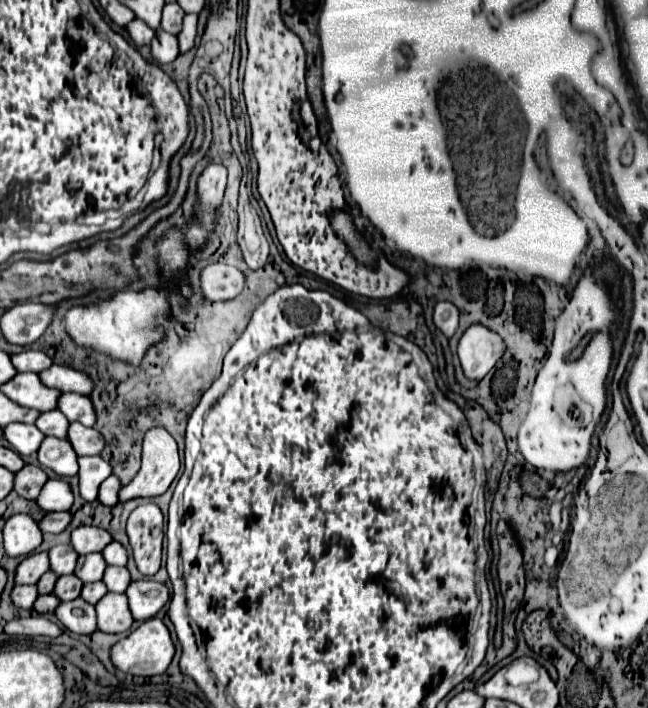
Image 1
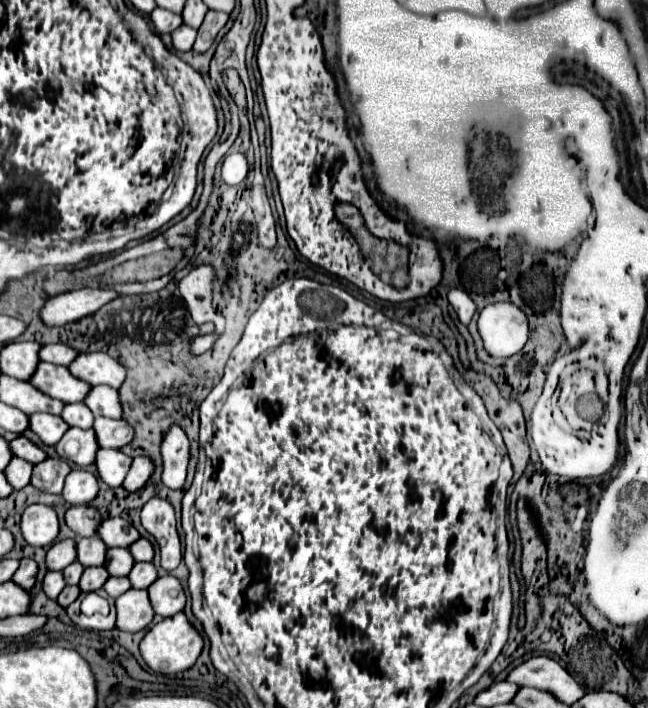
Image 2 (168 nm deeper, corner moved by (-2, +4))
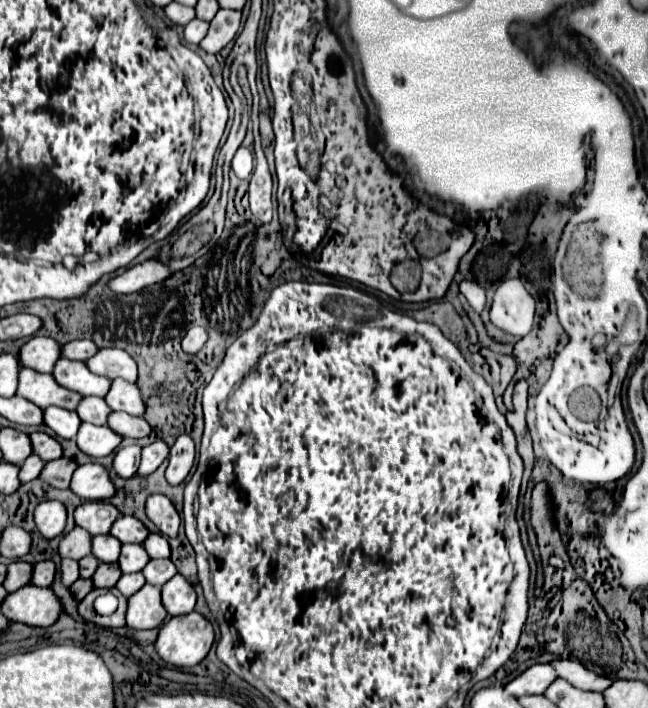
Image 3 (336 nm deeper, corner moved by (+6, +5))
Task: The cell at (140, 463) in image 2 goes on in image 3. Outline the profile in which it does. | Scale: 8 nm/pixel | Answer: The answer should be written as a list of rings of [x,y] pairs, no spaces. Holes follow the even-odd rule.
[[[156,439],[152,445],[144,447],[144,453],[142,453],[142,459],[140,459],[140,469],[138,469],[138,475],[150,475],[152,471],[156,471],[164,459],[168,459],[168,453],[170,453],[170,447],[166,445],[166,441],[162,439]]]

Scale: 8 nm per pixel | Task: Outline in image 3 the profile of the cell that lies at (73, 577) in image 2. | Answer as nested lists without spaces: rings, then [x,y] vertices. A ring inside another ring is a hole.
[[[88,555],[84,559],[80,559],[80,577],[92,577],[98,569],[98,559],[94,555]]]

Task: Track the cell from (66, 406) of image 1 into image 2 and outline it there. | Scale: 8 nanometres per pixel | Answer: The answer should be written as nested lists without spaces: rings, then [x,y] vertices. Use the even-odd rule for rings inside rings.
[[[94,386],[90,394],[82,400],[94,416],[106,416],[106,418],[120,418],[120,402],[118,402],[118,390],[110,386]]]

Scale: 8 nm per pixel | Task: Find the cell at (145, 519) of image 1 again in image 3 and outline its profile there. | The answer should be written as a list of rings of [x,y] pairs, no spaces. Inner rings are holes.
[[[152,495],[146,501],[146,513],[150,521],[156,523],[162,535],[174,539],[180,529],[180,515],[174,507],[174,503],[166,495]]]

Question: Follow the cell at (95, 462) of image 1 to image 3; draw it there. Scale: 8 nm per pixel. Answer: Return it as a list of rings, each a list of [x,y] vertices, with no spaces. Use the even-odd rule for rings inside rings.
[[[140,445],[120,447],[116,451],[116,457],[114,457],[114,471],[124,479],[134,477],[138,473],[138,467],[140,467],[140,455],[142,455]]]

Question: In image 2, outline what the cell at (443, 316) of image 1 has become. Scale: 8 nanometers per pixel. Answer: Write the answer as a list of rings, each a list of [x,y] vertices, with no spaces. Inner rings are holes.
[[[452,288],[452,290],[448,292],[448,302],[450,302],[450,306],[454,308],[458,320],[460,320],[462,324],[468,324],[470,318],[474,316],[474,312],[476,312],[476,306],[474,306],[474,302],[470,300],[470,296],[468,296],[466,292],[458,290],[458,288]]]

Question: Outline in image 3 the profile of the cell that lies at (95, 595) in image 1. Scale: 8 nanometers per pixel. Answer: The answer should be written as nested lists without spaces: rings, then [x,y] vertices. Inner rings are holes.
[[[130,573],[130,575],[124,575],[120,577],[120,581],[116,583],[116,589],[120,589],[126,597],[134,595],[136,591],[140,591],[144,587],[144,575],[142,573]]]

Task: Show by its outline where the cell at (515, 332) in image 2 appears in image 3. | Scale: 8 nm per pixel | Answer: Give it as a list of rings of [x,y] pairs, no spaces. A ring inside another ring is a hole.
[[[506,279],[498,287],[490,311],[490,319],[496,327],[520,339],[530,333],[534,313],[536,297],[526,289],[522,279]]]

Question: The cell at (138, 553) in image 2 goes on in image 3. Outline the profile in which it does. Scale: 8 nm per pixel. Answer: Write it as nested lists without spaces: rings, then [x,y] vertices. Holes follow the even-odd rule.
[[[152,533],[152,537],[148,537],[148,541],[144,541],[144,547],[148,549],[152,559],[160,559],[160,557],[170,557],[170,543],[168,537],[160,535],[160,533]]]

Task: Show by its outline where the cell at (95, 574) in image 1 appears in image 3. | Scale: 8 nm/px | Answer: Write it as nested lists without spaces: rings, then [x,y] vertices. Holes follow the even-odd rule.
[[[130,543],[130,545],[124,545],[118,565],[120,569],[124,569],[124,573],[136,573],[136,571],[142,571],[148,561],[150,561],[150,555],[146,553],[144,545]]]

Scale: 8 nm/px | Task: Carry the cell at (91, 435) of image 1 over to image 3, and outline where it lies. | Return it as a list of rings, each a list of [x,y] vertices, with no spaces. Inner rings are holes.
[[[116,411],[110,415],[108,419],[108,427],[110,429],[116,429],[116,433],[124,435],[124,437],[134,437],[134,439],[140,439],[140,437],[146,437],[150,435],[152,427],[148,425],[148,421],[144,417],[136,417],[136,415],[128,415],[124,411]]]

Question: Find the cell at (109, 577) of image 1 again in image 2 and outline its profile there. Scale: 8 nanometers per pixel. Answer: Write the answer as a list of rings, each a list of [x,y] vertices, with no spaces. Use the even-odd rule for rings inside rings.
[[[136,562],[128,574],[132,588],[148,588],[156,578],[158,578],[158,572],[156,572],[154,564],[150,564],[150,562],[142,562],[142,564]]]

